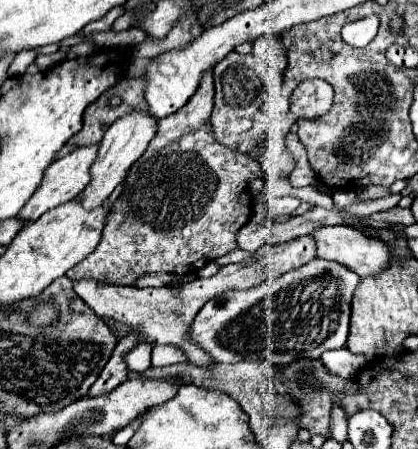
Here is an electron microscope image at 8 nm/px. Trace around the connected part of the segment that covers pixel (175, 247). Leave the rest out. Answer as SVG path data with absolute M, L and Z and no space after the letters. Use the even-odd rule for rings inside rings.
M208 71L198 91L188 101L188 105L184 105L184 109L176 111L170 117L158 119L158 135L150 141L140 161L132 165L132 169L136 169L136 175L128 173L128 179L124 181L124 191L106 219L102 241L84 261L80 261L66 273L68 279L76 281L82 277L92 277L116 285L134 285L140 277L148 273L196 273L206 263L238 249L236 235L252 215L252 195L248 183L256 177L262 177L262 169L258 159L236 149L228 149L212 137L212 105L214 83L212 71Z

